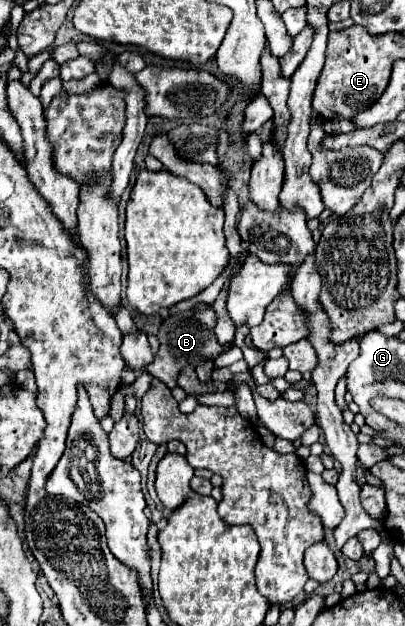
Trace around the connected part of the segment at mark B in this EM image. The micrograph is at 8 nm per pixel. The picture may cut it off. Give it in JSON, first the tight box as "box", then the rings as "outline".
{"box":[147,305,233,387],"outline":[[[207,305],[203,311],[197,313],[197,319],[193,319],[193,309],[169,315],[157,333],[159,339],[159,351],[153,359],[153,363],[147,367],[147,373],[153,377],[161,379],[167,387],[177,387],[177,377],[185,365],[197,367],[203,365],[205,361],[215,361],[221,353],[227,353],[233,345],[221,345],[215,337],[215,325],[217,325],[217,315],[213,305]]]}

